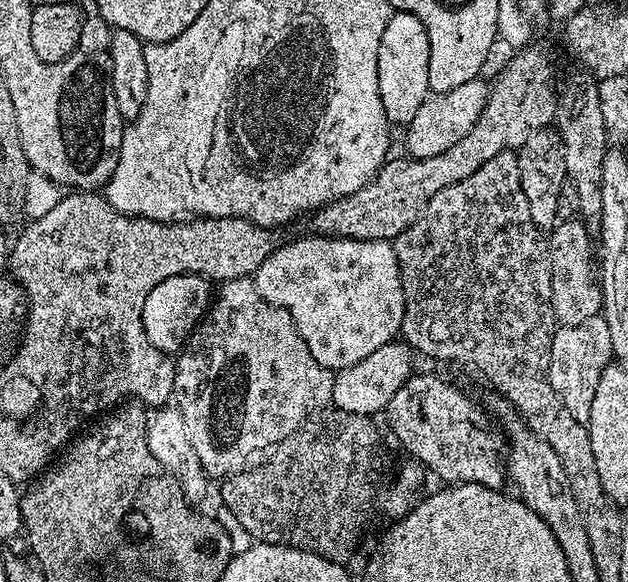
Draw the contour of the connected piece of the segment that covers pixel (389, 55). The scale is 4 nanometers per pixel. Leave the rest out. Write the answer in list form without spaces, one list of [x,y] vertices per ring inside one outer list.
[[[386,34],[378,49],[378,91],[382,108],[390,125],[410,125],[418,108],[429,96],[428,88],[429,40],[424,34]]]

